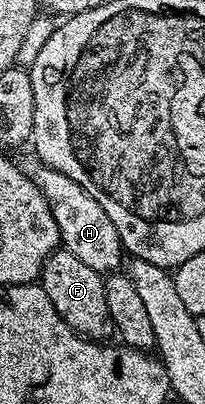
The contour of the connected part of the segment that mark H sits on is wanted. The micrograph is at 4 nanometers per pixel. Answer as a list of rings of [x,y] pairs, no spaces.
[[[38,159],[30,160],[22,162],[21,168],[45,195],[53,211],[53,219],[57,219],[62,248],[77,255],[77,259],[81,259],[81,263],[86,263],[88,267],[93,267],[93,271],[104,275],[116,272],[122,266],[119,264],[125,258],[125,250],[117,227],[113,227],[113,219],[105,215],[105,207],[101,207],[101,203],[97,203],[97,199],[93,199],[93,195],[85,192],[80,185],[73,183],[69,175],[61,175],[61,171]]]

